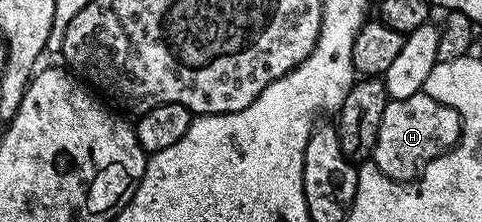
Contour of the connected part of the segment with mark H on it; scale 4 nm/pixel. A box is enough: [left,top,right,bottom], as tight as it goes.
[372,91,462,182]

